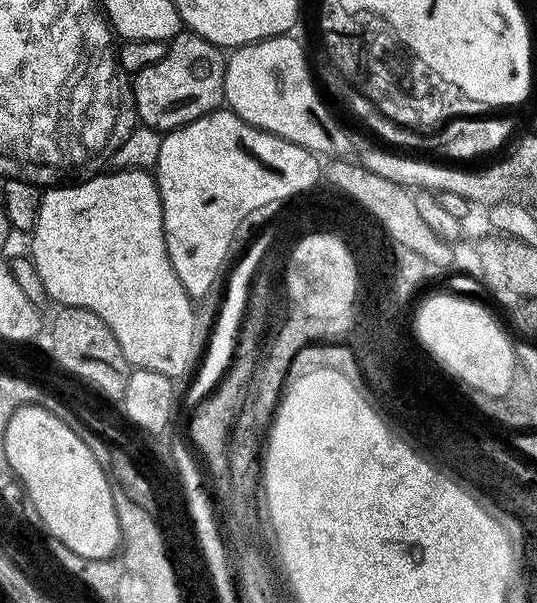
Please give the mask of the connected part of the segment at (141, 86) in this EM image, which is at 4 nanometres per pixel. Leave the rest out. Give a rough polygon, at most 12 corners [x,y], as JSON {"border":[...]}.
{"border":[[192,32],[132,75],[140,125],[222,109],[222,47]]}

